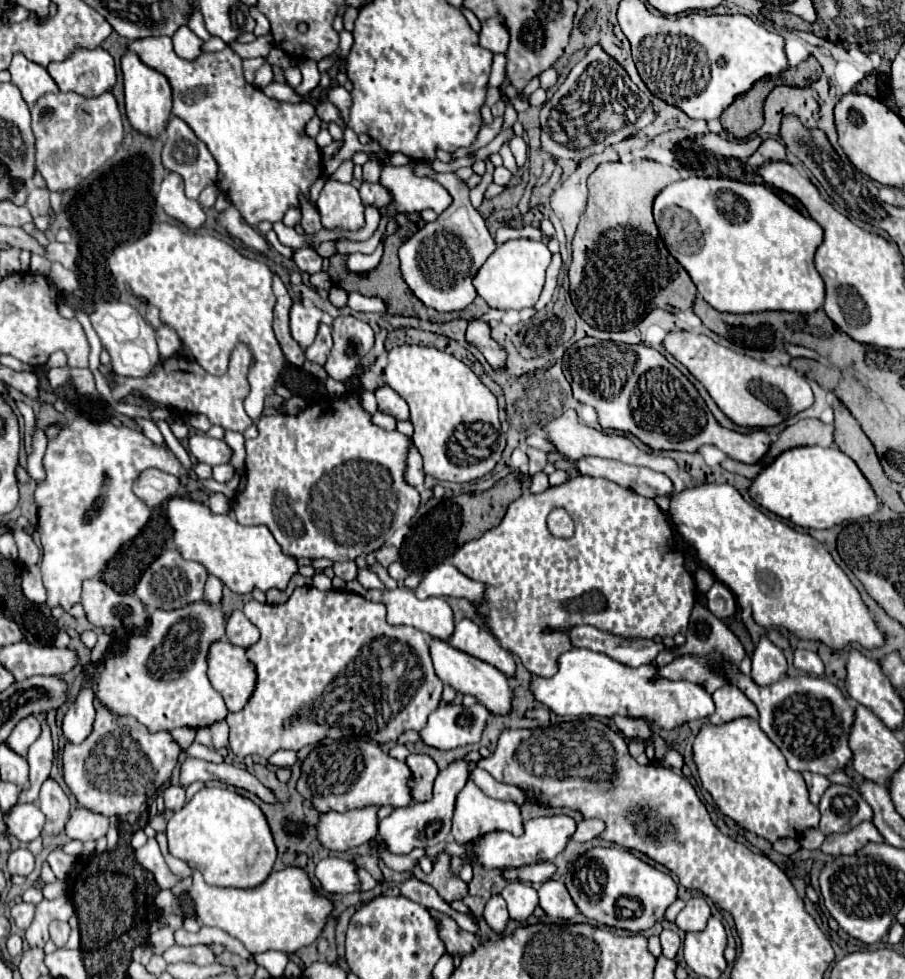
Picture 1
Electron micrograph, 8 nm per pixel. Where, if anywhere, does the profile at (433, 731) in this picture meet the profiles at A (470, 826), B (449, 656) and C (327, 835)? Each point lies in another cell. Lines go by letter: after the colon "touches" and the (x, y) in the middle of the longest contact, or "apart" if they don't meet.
A: apart
B: touches (484, 706)
C: apart

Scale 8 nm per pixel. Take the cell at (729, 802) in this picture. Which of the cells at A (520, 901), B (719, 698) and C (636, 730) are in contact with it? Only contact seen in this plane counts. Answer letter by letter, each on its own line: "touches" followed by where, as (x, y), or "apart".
A: apart
B: touches (734, 719)
C: apart

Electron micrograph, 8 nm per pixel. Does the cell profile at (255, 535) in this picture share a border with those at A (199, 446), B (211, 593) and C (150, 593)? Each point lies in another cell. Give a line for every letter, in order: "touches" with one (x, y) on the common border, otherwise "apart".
A: apart
B: touches (217, 577)
C: touches (190, 559)

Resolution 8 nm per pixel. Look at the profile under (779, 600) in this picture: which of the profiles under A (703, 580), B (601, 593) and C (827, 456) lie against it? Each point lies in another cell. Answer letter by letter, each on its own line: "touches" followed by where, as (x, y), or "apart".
A: touches (710, 571)
B: touches (674, 530)
C: touches (798, 527)

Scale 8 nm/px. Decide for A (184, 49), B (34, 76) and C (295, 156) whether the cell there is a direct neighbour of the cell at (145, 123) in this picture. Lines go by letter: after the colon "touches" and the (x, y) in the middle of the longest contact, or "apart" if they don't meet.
A: apart
B: apart
C: touches (160, 73)

